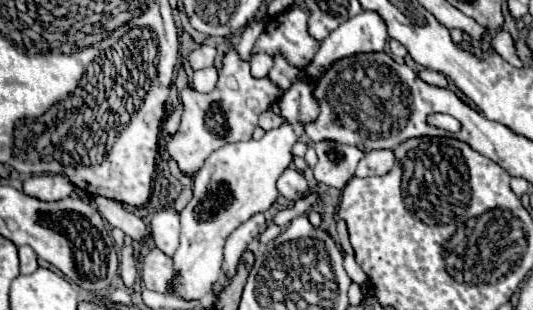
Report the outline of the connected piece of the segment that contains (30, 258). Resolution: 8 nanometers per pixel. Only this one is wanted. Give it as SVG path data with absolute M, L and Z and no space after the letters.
M20 246L18 254L20 254L20 274L32 274L38 268L36 252L30 246Z

